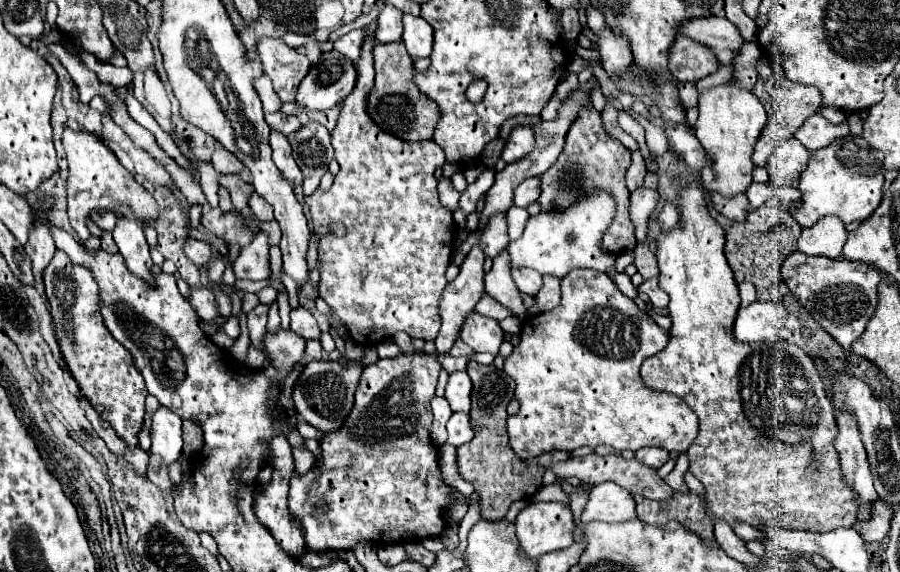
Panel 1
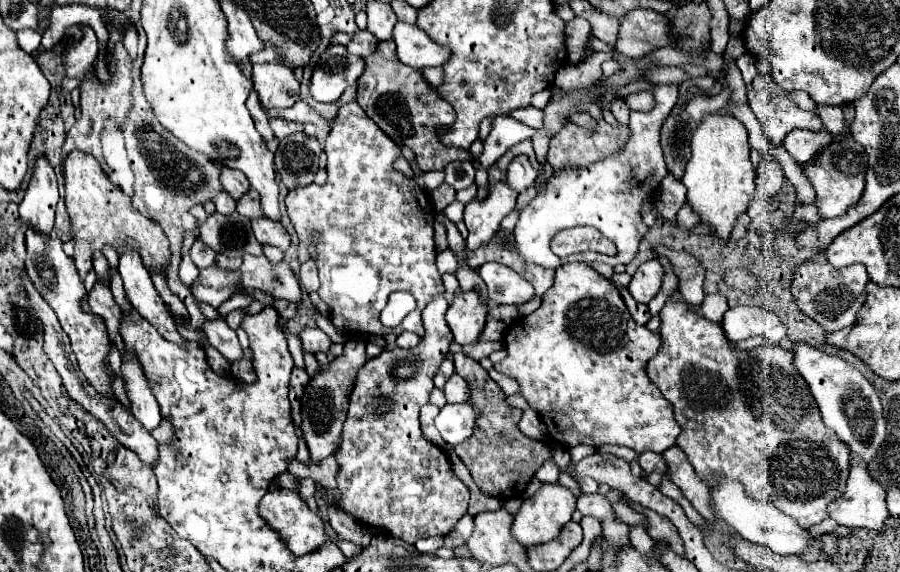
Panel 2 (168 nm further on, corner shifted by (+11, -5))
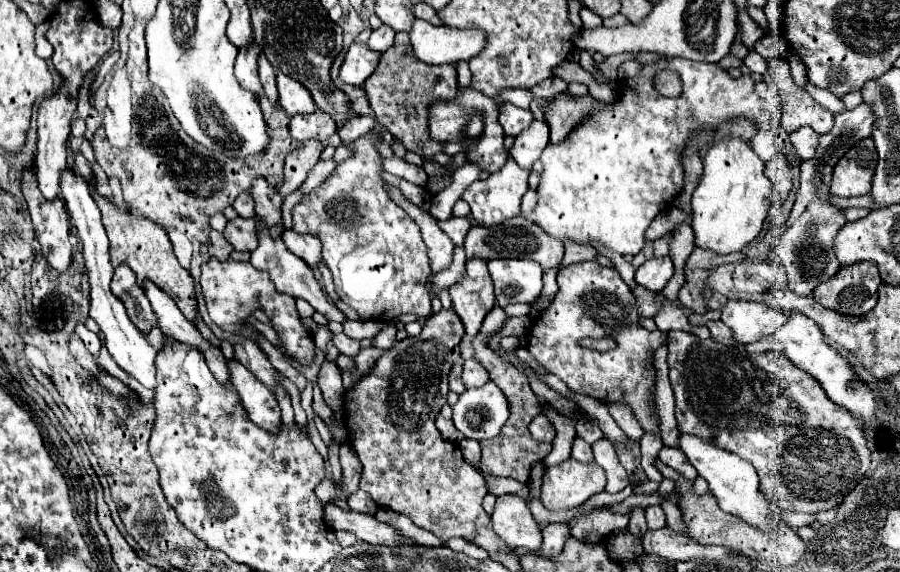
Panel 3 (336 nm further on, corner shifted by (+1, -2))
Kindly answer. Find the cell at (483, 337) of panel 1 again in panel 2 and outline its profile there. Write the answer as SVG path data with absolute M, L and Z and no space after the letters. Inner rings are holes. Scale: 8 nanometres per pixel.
M473 288L467 292L455 294L455 300L449 304L447 310L447 324L455 336L457 344L473 344L477 342L485 320L489 306L481 302L481 294Z

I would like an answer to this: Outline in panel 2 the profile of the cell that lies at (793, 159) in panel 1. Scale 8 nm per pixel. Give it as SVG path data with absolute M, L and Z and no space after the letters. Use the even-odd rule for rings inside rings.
M763 156L761 164L757 168L757 178L759 178L759 188L769 196L777 194L785 182L781 164L773 156Z

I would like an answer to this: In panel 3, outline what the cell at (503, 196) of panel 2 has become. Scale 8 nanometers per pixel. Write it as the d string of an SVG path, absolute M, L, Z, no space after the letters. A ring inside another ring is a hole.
M509 157L507 163L505 163L505 167L503 167L501 171L489 175L489 177L483 179L483 181L475 181L473 185L469 185L469 189L463 191L461 199L469 203L471 215L473 215L473 219L475 219L481 227L493 227L493 225L503 223L503 221L509 219L509 217L519 215L521 197L523 197L525 191L529 189L527 177L529 177L529 171L521 169L521 167Z

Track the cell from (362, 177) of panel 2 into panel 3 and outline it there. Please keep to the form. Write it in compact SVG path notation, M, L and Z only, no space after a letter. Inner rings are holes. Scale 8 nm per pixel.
M373 129L371 133L359 137L357 141L347 143L347 147L351 149L353 155L351 155L349 159L345 159L343 163L339 163L337 169L327 177L327 181L325 181L321 187L317 187L311 195L303 197L303 199L293 207L293 229L299 229L301 233L317 235L317 237L321 239L321 243L323 243L323 259L325 259L327 267L329 267L331 273L333 273L335 291L337 291L339 299L341 299L343 303L351 305L351 307L359 313L359 317L361 317L363 321L371 321L371 319L377 319L377 321L391 321L391 319L397 319L399 315L405 315L405 313L415 313L421 321L425 321L427 317L431 317L431 297L429 297L429 293L427 293L427 289L425 289L425 281L427 281L427 277L429 277L429 273L431 273L431 265L429 265L429 257L427 257L427 245L425 245L425 241L423 241L423 237L421 237L419 225L403 211L403 207L399 207L399 205L389 197L389 191L385 189L387 183L385 183L383 177L381 177L381 173L383 173L383 159L381 159L381 155L379 155L379 151L377 151L377 143L379 143L379 141L381 141L381 131L379 131L379 129Z

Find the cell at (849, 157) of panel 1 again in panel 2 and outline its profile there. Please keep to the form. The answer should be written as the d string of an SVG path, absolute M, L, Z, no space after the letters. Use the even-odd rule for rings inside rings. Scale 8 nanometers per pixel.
M851 138L845 140L835 140L829 144L817 160L805 170L811 186L817 192L817 208L823 218L835 218L847 212L851 204L859 202L859 196L863 194L865 188L865 172L867 172L867 152L863 152L863 146L857 144Z

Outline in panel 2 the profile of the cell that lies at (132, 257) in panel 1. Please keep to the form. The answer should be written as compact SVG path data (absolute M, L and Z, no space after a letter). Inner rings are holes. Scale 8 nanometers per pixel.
M123 248L123 254L119 258L119 274L123 278L125 292L133 308L149 324L153 324L165 340L183 346L185 338L177 332L173 316L167 310L167 306L161 302L161 296L157 294L147 268L143 268L143 262L135 258L135 254L129 248Z

